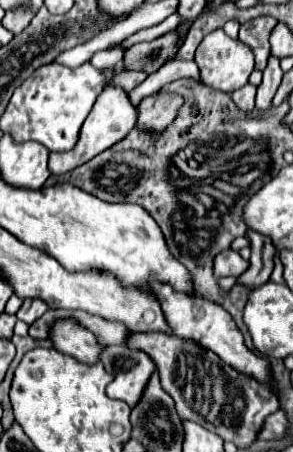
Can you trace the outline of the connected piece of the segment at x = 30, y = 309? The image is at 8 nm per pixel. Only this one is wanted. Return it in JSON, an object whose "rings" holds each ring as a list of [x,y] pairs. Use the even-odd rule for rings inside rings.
{"rings":[[[25,300],[23,306],[21,306],[19,312],[17,312],[17,318],[31,326],[37,318],[41,318],[41,316],[45,314],[47,308],[49,308],[49,306],[47,306],[43,300]]]}

